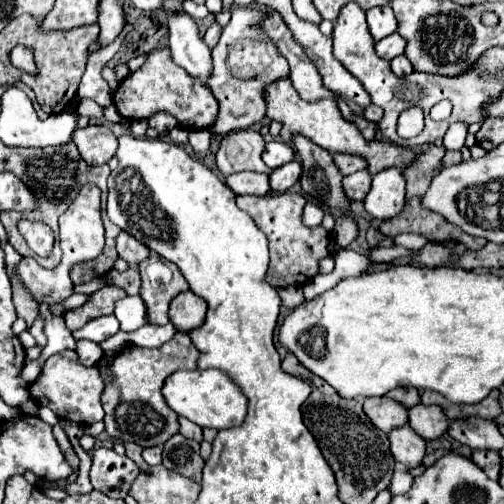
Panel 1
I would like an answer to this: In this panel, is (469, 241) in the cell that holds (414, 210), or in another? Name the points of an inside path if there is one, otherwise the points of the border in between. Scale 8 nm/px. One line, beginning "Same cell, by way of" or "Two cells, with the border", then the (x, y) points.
Same cell, by way of (440, 233)

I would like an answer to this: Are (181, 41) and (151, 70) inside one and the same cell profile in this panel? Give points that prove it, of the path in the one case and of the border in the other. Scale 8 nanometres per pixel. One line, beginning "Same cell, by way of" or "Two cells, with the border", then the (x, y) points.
Two cells, with the border (168, 47), (171, 49), (171, 56), (177, 66), (184, 68), (187, 74), (192, 76), (192, 79), (200, 80), (204, 87), (209, 86)

